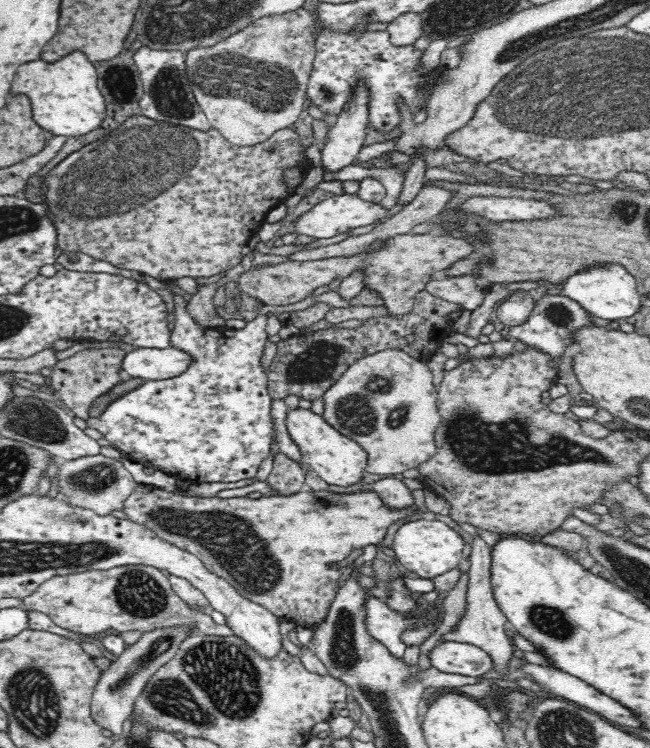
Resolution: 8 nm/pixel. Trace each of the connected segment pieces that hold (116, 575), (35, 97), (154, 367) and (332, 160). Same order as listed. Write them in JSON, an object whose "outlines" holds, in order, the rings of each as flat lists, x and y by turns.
{"outlines":[[[143,565,116,566,111,570,88,570,79,574,50,578,45,584,38,586,34,594,23,599,27,611,42,612,58,626,83,635,96,635,108,628,119,633,139,630,150,632,156,628,168,626,193,626,199,634,206,636,233,636,234,631,226,624,219,625,210,617,209,611,192,609,174,592,169,579,159,569]],[[72,52,54,64,36,60,20,66,12,82,12,92,26,94,30,98,34,120,44,130,50,130,56,136,82,136,96,130,106,118,107,105,96,82,98,74,94,64,86,60,86,54]],[[172,346,163,349,158,348,137,348,126,353,122,360,122,368,130,378,143,378,145,381,162,380,174,378,182,374,190,366,190,355,184,350]],[[366,85,355,87,353,100,346,104,345,110,336,115,336,123,327,132,322,152,322,169,328,173,338,173,352,165,363,147,369,121,368,93]]]}

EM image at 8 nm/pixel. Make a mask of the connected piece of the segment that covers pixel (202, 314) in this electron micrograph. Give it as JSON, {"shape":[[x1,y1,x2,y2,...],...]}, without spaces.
{"shape":[[209,282,201,286,199,291,196,291,189,302,187,304,187,312,193,318,193,320,198,323,201,327,205,328,225,328,225,321,222,318,218,318,215,311,215,306,213,304,214,295,219,287,215,282]]}

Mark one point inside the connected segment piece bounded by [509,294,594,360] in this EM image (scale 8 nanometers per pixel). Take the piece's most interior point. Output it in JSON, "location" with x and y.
{"location":[554,320]}

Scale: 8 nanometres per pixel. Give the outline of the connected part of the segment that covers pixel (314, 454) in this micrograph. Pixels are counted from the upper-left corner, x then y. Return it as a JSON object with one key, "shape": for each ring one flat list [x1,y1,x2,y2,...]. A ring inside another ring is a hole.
{"shape":[[298,407,288,410,286,429,301,452,301,462,308,464,324,482,336,486,352,486,362,482,368,464,368,453,351,438,340,434,322,415]]}

